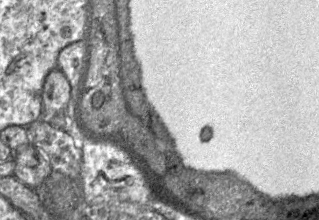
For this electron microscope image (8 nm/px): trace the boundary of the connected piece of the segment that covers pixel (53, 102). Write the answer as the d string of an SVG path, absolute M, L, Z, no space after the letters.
M59 68L51 70L44 81L42 117L47 122L59 111L65 111L70 99L70 84Z

